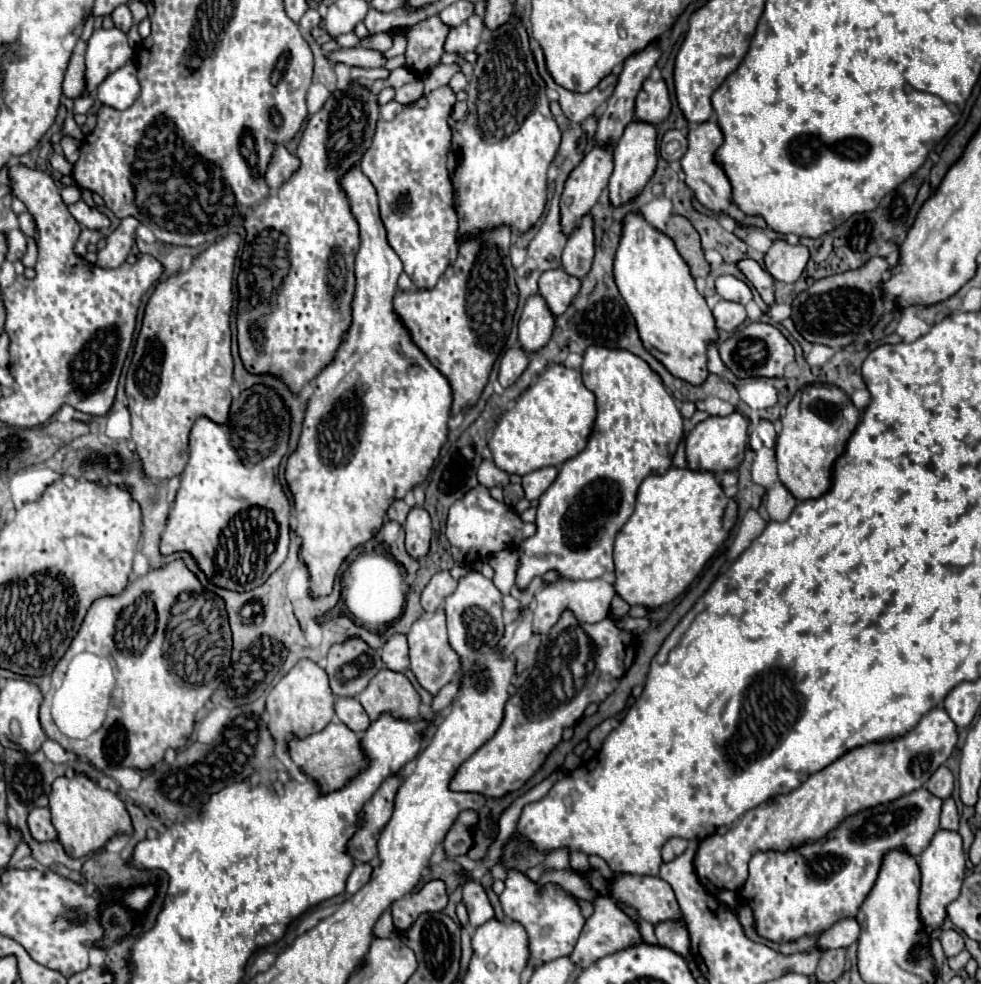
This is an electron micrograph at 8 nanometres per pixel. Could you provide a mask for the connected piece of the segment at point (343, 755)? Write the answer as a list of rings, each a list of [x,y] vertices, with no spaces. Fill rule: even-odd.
[[[332,721],[326,729],[312,733],[304,739],[292,737],[288,741],[288,753],[290,753],[292,761],[306,771],[306,775],[314,777],[320,783],[322,791],[334,791],[334,789],[344,787],[366,765],[366,757],[360,749],[358,741],[360,741],[360,733],[354,733],[344,723]]]

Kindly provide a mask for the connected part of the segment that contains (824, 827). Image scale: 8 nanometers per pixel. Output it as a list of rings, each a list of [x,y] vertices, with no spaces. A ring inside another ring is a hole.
[[[932,709],[904,737],[892,739],[888,743],[870,743],[870,745],[856,747],[856,749],[848,751],[844,757],[840,757],[838,761],[834,761],[826,769],[810,775],[792,793],[776,795],[774,799],[766,801],[764,805],[758,805],[756,809],[750,809],[742,817],[742,821],[738,819],[734,829],[730,829],[726,835],[712,835],[712,837],[704,839],[700,843],[700,847],[698,847],[698,853],[696,853],[696,871],[698,871],[698,875],[702,879],[706,879],[708,883],[712,883],[714,887],[718,887],[718,889],[730,889],[730,891],[740,889],[746,883],[748,861],[750,861],[750,857],[754,853],[758,853],[758,851],[788,851],[788,849],[796,849],[798,845],[806,845],[810,841],[820,841],[822,837],[826,837],[826,833],[830,833],[830,829],[836,829],[846,817],[850,817],[854,813],[860,813],[864,809],[870,809],[874,805],[894,801],[894,799],[898,799],[902,795],[908,795],[908,793],[924,787],[926,781],[930,779],[930,775],[952,755],[952,751],[956,747],[956,741],[958,741],[956,725],[948,717],[948,713],[944,709]],[[716,865],[732,867],[734,869],[734,879],[732,881],[716,879],[714,877],[714,867]]]

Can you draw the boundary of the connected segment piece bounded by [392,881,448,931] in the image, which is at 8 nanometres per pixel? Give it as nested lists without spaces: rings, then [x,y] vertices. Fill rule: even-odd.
[[[442,881],[426,883],[418,893],[392,903],[392,917],[398,931],[406,931],[420,913],[442,911],[448,905],[448,895]]]

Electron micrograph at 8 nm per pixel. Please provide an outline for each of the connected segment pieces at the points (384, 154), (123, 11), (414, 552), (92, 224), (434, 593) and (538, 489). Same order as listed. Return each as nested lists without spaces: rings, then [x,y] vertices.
[[[444,85],[426,95],[426,107],[416,107],[414,103],[406,105],[402,113],[398,113],[392,121],[378,121],[378,129],[374,135],[374,141],[370,149],[364,153],[360,169],[362,173],[372,181],[378,193],[378,205],[380,205],[380,219],[384,223],[388,243],[400,257],[404,271],[412,279],[416,289],[430,289],[436,285],[438,277],[446,271],[448,263],[458,257],[458,215],[454,209],[454,191],[452,181],[446,169],[450,141],[452,141],[452,129],[448,125],[448,117],[452,113],[452,107],[456,103],[454,91]]]
[[[126,5],[116,7],[114,13],[112,13],[112,19],[114,19],[114,25],[116,25],[120,31],[124,31],[124,33],[130,31],[130,27],[132,27],[132,13],[130,13],[130,9],[128,9]]]
[[[412,507],[404,521],[404,531],[406,531],[408,553],[414,559],[424,557],[430,549],[430,537],[432,537],[432,521],[428,511],[422,507]]]
[[[84,201],[68,205],[68,211],[82,227],[88,227],[88,229],[108,229],[110,227],[108,217],[102,215],[98,209],[88,207]]]
[[[448,571],[436,573],[436,575],[428,581],[428,585],[424,587],[422,597],[420,597],[424,611],[426,611],[426,613],[434,613],[434,611],[444,603],[444,599],[456,589],[456,585],[458,585],[458,583],[452,579],[452,575],[450,575]]]
[[[542,467],[538,471],[532,471],[528,475],[522,477],[522,489],[524,489],[524,497],[528,501],[534,501],[538,499],[552,483],[554,483],[554,477],[558,475],[558,469],[556,467]]]

